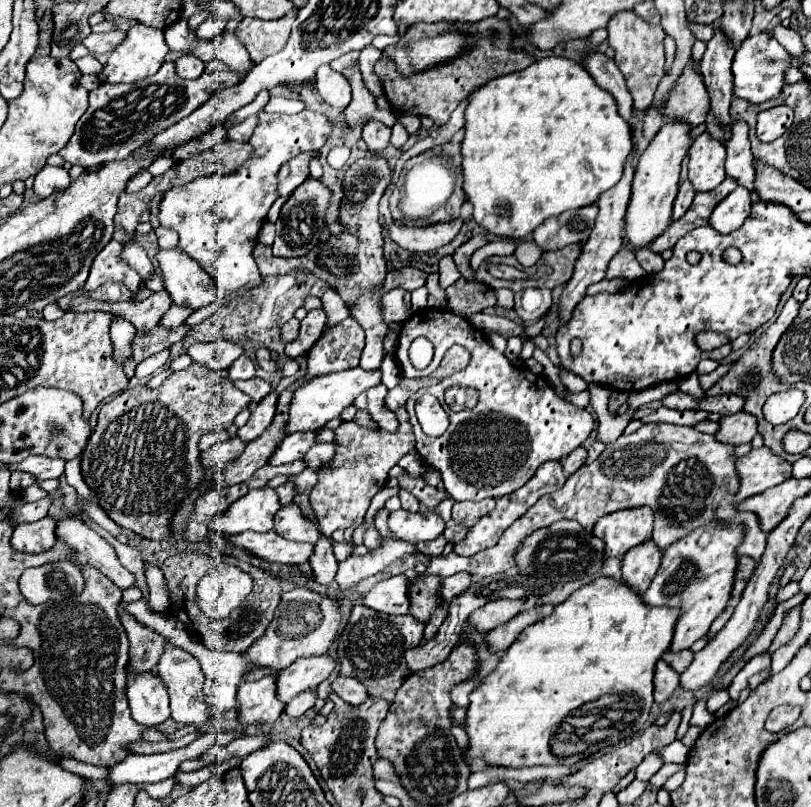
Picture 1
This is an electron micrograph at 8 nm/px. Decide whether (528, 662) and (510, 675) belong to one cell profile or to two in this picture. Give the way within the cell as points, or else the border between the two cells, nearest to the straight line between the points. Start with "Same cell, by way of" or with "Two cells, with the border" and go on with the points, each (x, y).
Same cell, by way of (519, 670)

